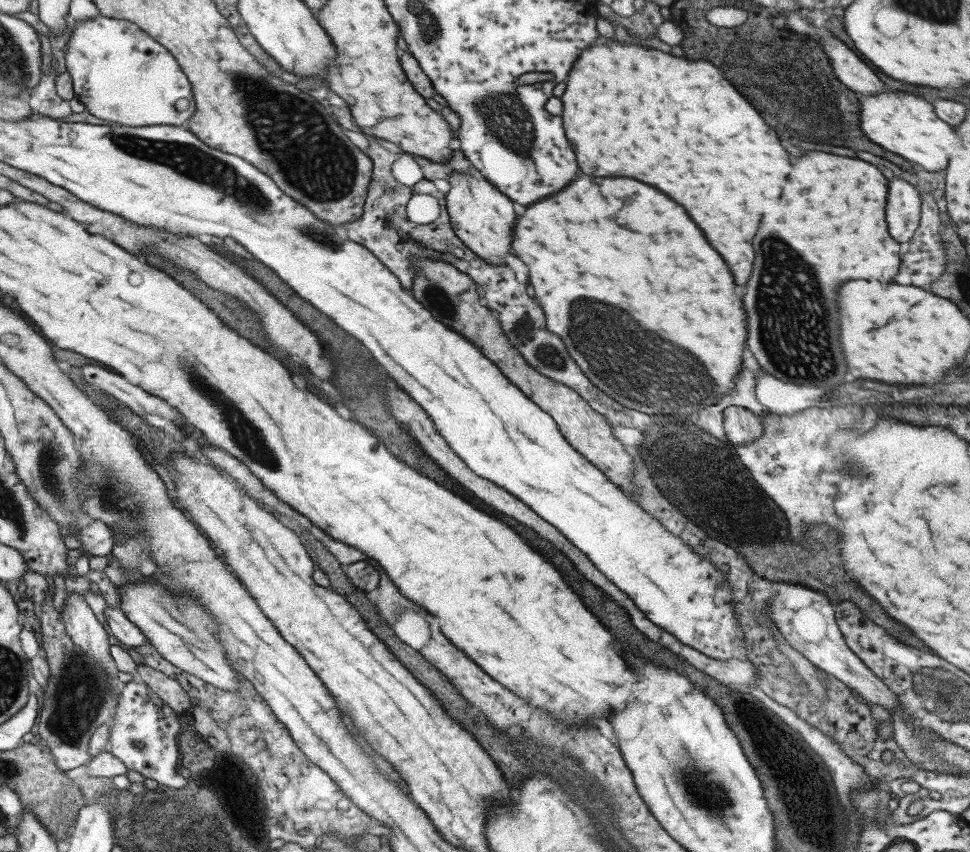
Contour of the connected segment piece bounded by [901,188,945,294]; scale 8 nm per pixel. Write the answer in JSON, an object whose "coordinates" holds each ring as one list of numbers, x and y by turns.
{"coordinates":[[917,188,919,198,921,198,921,218,919,218,919,228,915,230,913,238,907,244,907,252,901,256,901,262,907,266,909,270,909,284,923,288,923,292,931,294,931,282,939,280,943,274,943,264,945,264,945,252,943,252,943,244,941,244,941,218,939,218,939,206,935,202,935,198]]}

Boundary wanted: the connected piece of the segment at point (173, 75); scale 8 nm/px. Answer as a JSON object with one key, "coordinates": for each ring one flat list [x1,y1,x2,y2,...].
{"coordinates":[[95,16,91,20,75,20,75,30,65,44,63,56,65,72,71,74,75,98,85,106,85,110,101,120,117,122,123,126,185,126,187,118,193,114,191,86,185,80,179,64,173,56,159,44,141,32,129,20,113,20,107,16]]}

